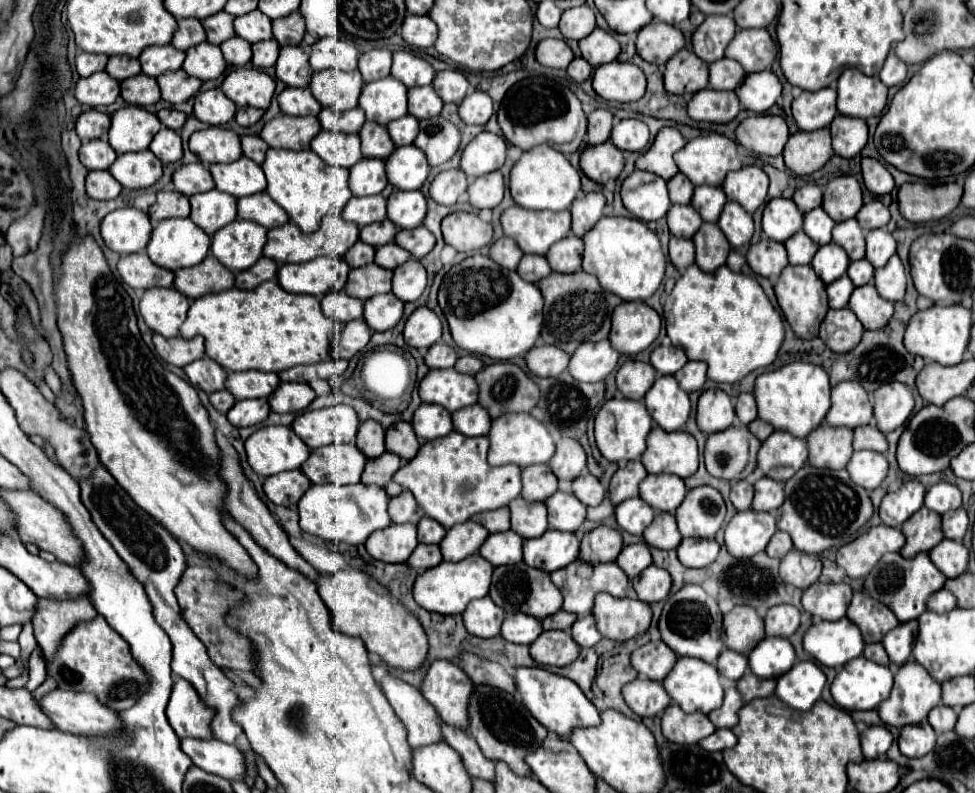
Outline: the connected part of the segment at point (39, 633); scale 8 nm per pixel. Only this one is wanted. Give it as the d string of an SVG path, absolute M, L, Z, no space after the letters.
M77 596L75 600L51 600L39 598L33 616L33 628L37 644L45 658L55 654L59 640L79 622L95 618L97 612L87 596Z

